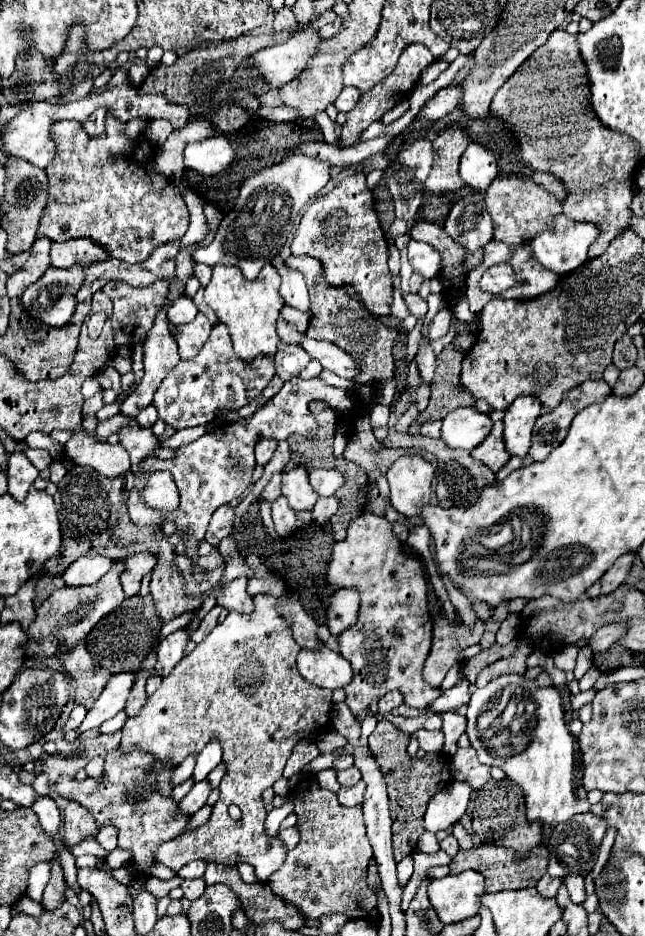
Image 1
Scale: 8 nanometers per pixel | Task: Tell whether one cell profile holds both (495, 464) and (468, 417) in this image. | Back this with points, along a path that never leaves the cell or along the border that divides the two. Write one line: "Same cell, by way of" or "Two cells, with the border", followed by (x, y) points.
Two cells, with the border (471, 453), (471, 450), (474, 450), (487, 438), (494, 423)

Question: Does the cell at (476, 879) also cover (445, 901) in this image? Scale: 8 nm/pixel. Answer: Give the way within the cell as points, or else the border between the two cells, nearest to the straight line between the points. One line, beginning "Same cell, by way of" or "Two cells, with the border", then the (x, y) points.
Same cell, by way of (459, 886)

